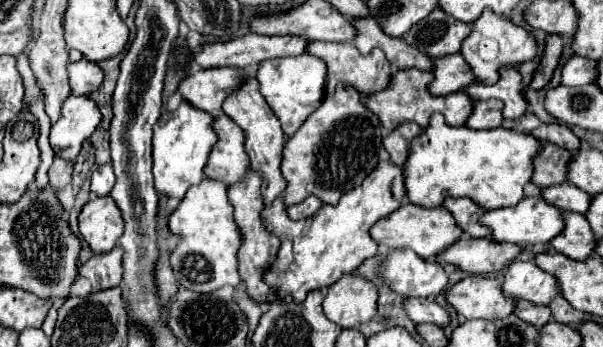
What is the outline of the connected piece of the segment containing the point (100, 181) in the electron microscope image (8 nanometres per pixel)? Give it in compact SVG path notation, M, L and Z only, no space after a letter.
M106 163L106 165L100 165L94 173L92 173L92 179L90 179L90 191L98 197L102 195L108 195L114 187L114 171L112 171L112 165Z

